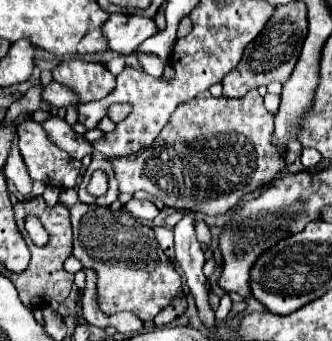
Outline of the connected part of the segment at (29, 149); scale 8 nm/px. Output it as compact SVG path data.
M26 119L17 125L17 133L21 155L33 179L59 189L77 185L81 161L65 155L59 147L53 147L39 123Z

